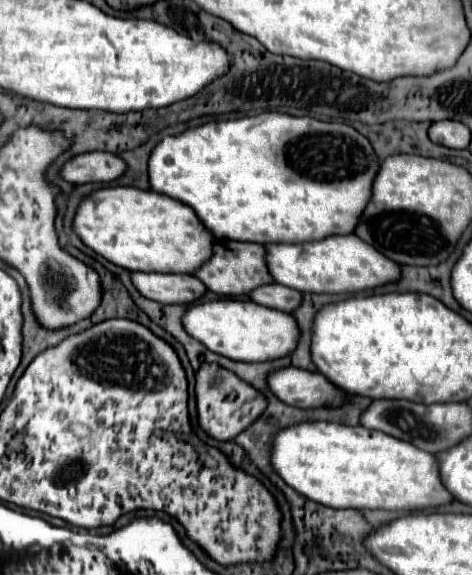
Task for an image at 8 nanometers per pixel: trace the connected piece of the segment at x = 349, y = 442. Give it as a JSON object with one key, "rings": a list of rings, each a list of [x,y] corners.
{"rings":[[[303,422],[281,430],[275,436],[271,462],[281,478],[301,492],[303,496],[331,508],[355,508],[355,510],[427,510],[455,502],[445,490],[441,474],[437,474],[437,456],[425,450],[417,450],[411,442],[391,438],[379,430],[365,430],[363,426],[345,426],[337,422]]]}

